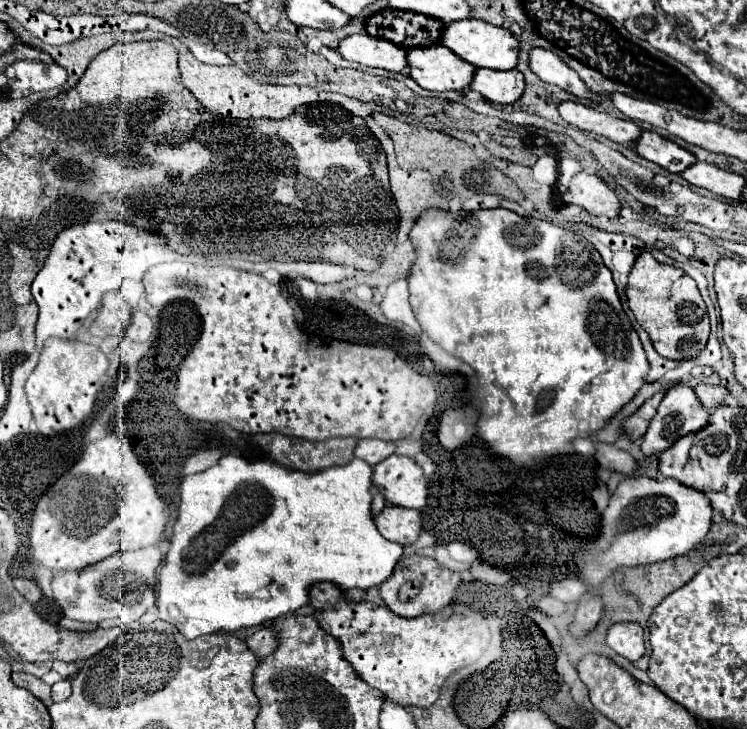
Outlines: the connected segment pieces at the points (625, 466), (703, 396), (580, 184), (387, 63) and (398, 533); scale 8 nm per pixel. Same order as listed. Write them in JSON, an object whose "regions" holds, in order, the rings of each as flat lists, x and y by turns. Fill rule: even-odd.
{"regions":[[[594,442,594,448,596,448,596,460,600,462,600,466,622,472,626,476,632,476,636,472,638,464,632,460,632,456,624,450,618,450,614,444]],[[698,384,694,386,694,392,706,410,714,410,716,406,720,406,724,402,724,396,728,394,724,386,710,386,710,384]],[[586,172,576,174,570,180,568,190,572,194,572,204,582,206,586,212,594,216,616,218,622,210,622,204,616,192,608,188,604,180,598,178,596,174,586,174]],[[352,34,338,42,338,52,344,60,350,62,408,74,404,48,394,46,392,42,386,42,382,38,374,38,368,34]],[[386,506,380,514,376,514,374,524,384,538,398,542,402,546,418,540,422,528,420,510,410,510,402,506]]]}

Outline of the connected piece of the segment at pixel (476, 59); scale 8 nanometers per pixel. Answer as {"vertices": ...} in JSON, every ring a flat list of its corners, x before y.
{"vertices":[[468,18,464,22,452,22,444,26,440,34,440,44,450,48,456,56,470,62,476,68,492,68,492,70,512,70,516,68,518,58,518,40,504,28]]}

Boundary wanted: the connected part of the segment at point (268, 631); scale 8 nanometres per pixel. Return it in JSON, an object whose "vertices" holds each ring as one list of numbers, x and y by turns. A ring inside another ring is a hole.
{"vertices":[[260,628,258,632,254,632,248,640,246,640,246,646,262,660,266,658,268,654,274,652,276,648,276,634,272,632,272,628]]}

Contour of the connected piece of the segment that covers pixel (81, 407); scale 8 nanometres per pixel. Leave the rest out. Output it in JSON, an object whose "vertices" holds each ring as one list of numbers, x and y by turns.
{"vertices":[[60,338,44,342,40,362,26,382,26,394,42,436,54,436,70,430,90,416,108,364,108,358,92,344]]}

